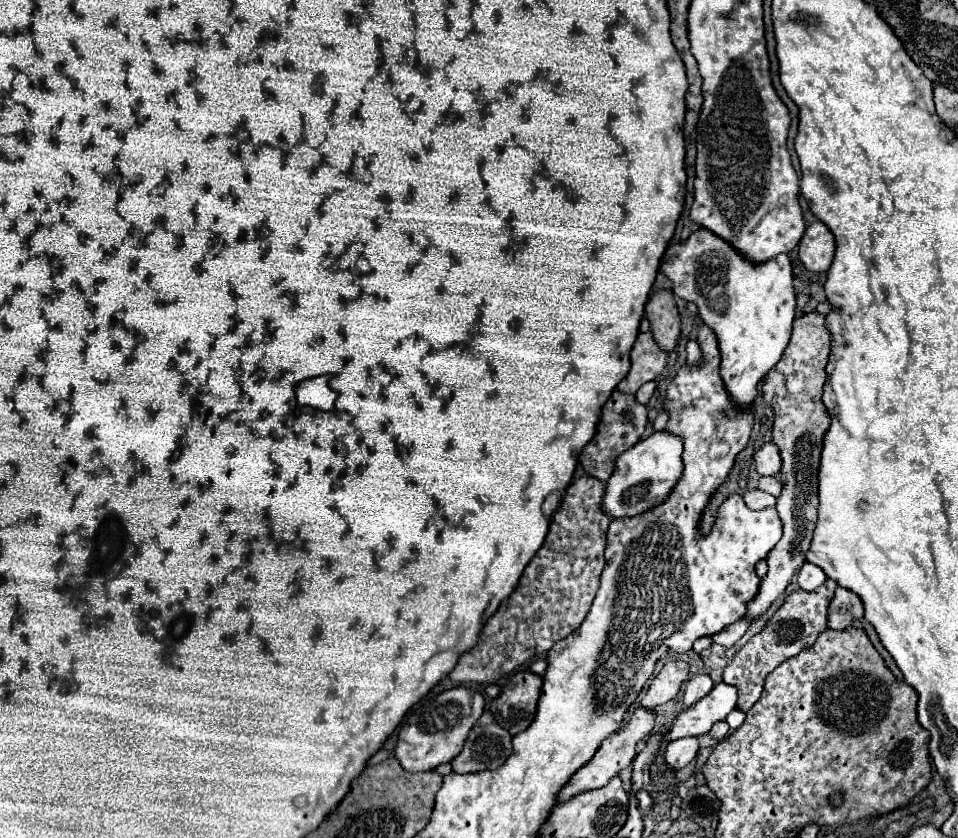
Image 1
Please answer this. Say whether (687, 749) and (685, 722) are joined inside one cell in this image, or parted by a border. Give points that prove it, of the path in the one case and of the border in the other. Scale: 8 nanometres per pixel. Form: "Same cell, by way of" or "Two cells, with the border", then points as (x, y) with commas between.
Two cells, with the border (666, 742), (679, 740), (680, 738), (685, 737), (698, 737)

